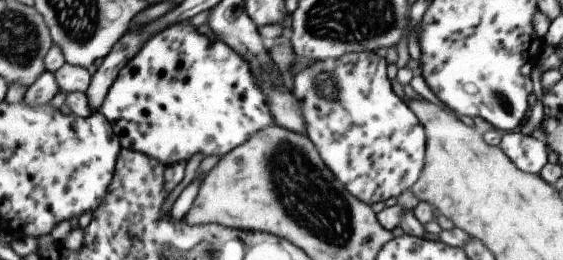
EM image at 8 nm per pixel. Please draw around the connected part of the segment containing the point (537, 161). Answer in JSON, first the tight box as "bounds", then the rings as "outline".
{"bounds":[498,129,547,174],"outline":[[[519,129],[503,133],[498,147],[520,171],[529,174],[539,174],[547,163],[545,141],[531,135],[521,135]]]}

